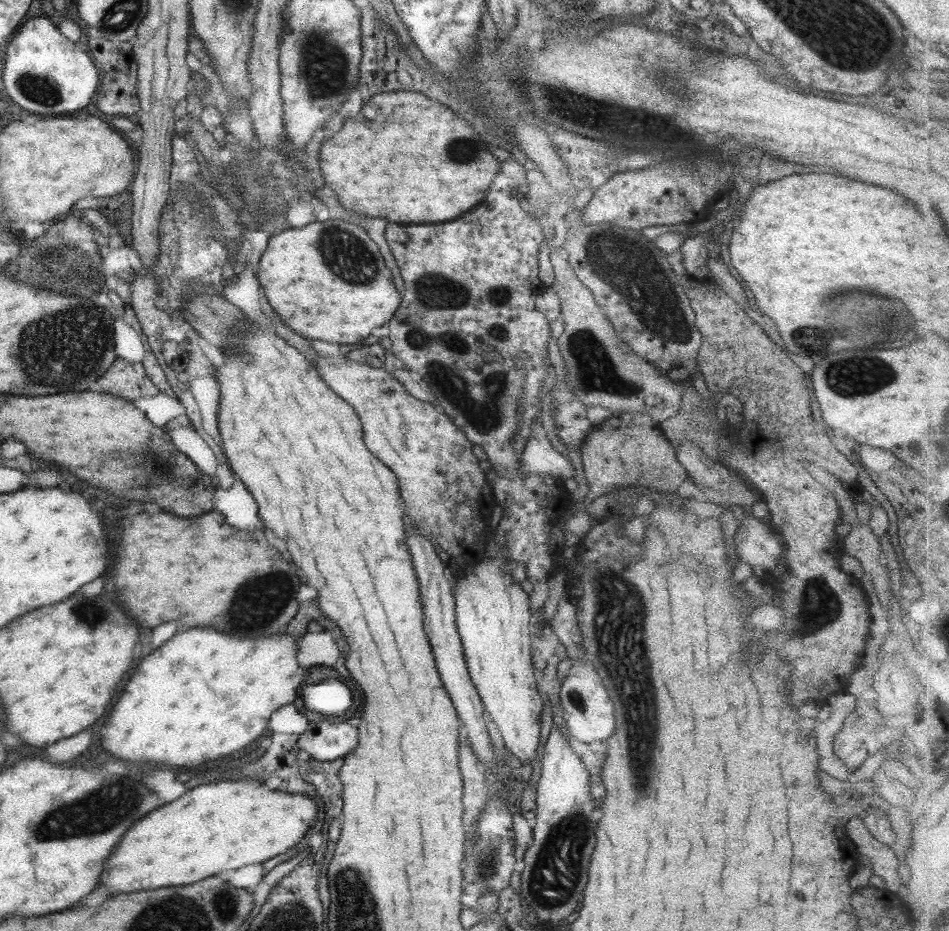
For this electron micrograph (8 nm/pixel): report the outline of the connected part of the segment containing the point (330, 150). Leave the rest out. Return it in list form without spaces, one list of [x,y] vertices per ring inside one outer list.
[[[393,92],[393,94],[373,96],[359,110],[357,116],[347,118],[343,122],[343,126],[341,126],[341,130],[337,134],[331,134],[329,138],[325,138],[318,151],[318,167],[324,184],[331,186],[331,190],[339,198],[339,204],[343,208],[347,208],[347,210],[361,212],[361,214],[365,214],[369,218],[385,218],[385,220],[395,222],[395,224],[435,224],[435,222],[455,220],[457,216],[465,214],[471,206],[475,206],[479,200],[485,198],[485,192],[489,190],[489,184],[497,176],[497,170],[500,168],[500,162],[495,160],[489,151],[485,152],[485,150],[485,144],[481,142],[481,138],[477,136],[477,133],[473,132],[473,128],[467,122],[455,118],[455,114],[451,110],[447,110],[445,106],[441,106],[441,104],[437,104],[437,102],[425,98],[423,94],[417,94],[417,92]]]

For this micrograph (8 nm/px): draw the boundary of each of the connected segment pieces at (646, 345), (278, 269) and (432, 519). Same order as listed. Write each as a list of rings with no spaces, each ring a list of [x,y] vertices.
[[[563,207],[561,212],[567,228],[566,241],[561,251],[576,279],[590,290],[595,304],[601,307],[602,315],[610,322],[616,336],[637,357],[649,362],[659,375],[675,383],[692,380],[697,365],[697,351],[703,343],[702,336],[694,324],[694,311],[690,307],[688,293],[678,283],[667,254],[661,252],[653,241],[643,237],[641,231],[619,228],[611,223],[608,228],[603,224],[601,230],[589,224],[581,224],[582,209]]]
[[[342,219],[313,221],[303,228],[284,229],[267,240],[254,273],[273,312],[299,336],[335,344],[353,344],[369,336],[372,328],[385,324],[398,310],[400,295],[383,266],[377,246],[355,223]]]
[[[318,354],[315,370],[331,391],[355,411],[365,448],[397,477],[406,520],[417,533],[429,540],[437,558],[444,564],[450,583],[455,583],[462,568],[482,560],[488,543],[485,531],[496,506],[485,473],[479,469],[478,460],[471,452],[472,444],[440,409],[411,397],[403,385],[384,369],[357,364],[345,355],[332,358]]]

